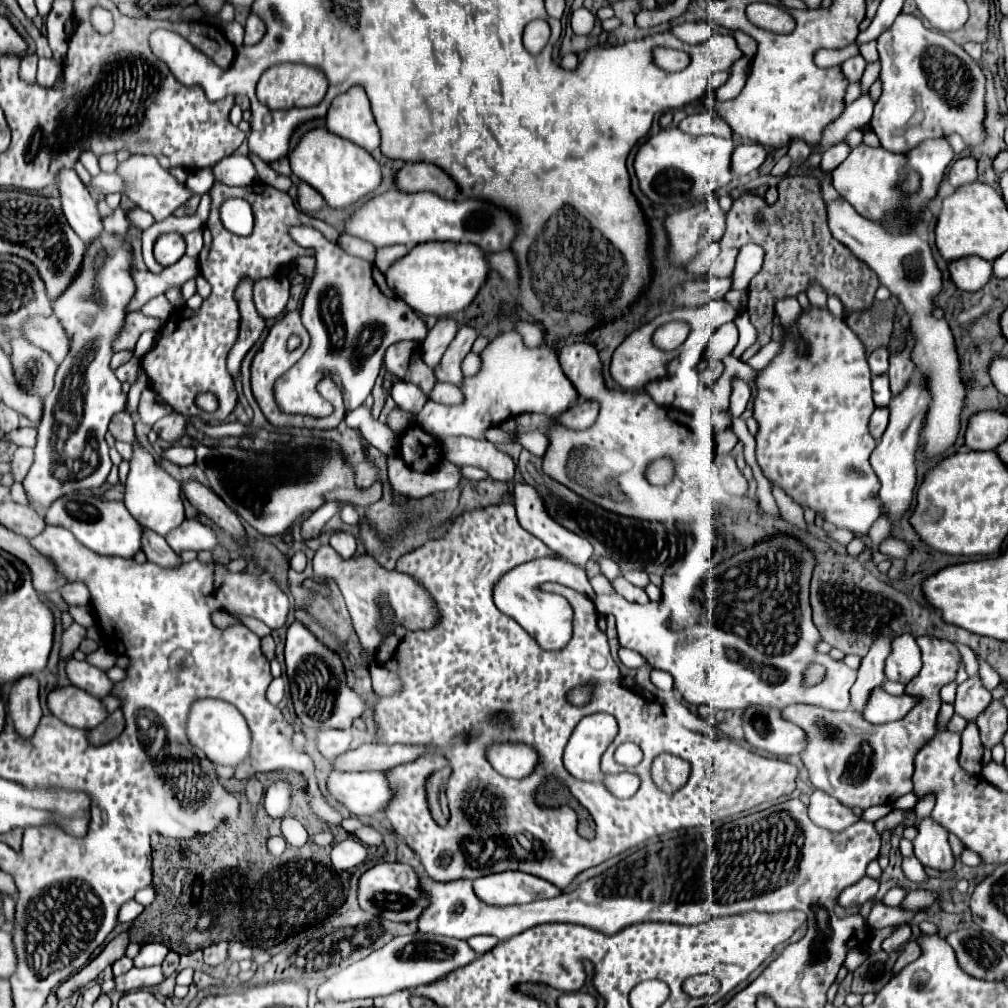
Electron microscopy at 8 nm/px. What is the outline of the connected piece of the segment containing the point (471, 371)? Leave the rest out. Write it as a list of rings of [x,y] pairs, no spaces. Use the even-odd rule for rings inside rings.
[[[470,352],[464,358],[464,376],[474,376],[478,370],[480,370],[480,356],[474,354],[474,352]]]

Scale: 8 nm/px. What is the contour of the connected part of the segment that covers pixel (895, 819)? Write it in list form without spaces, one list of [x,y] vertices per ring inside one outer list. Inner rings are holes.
[[[894,808],[890,814],[886,814],[884,818],[880,818],[880,820],[876,820],[876,822],[874,822],[874,824],[876,824],[878,834],[892,832],[892,830],[894,830],[894,828],[898,828],[900,824],[904,824],[906,816],[908,816],[908,810],[898,810],[898,808]]]

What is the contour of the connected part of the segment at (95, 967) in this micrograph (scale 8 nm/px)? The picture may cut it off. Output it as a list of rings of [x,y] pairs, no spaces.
[[[122,932],[120,936],[116,936],[114,940],[110,940],[106,944],[106,948],[88,964],[84,966],[76,976],[72,976],[70,980],[66,980],[60,988],[58,988],[58,998],[66,1000],[70,998],[76,990],[84,988],[90,980],[94,980],[106,966],[112,966],[116,960],[120,960],[126,954],[126,948],[130,944],[130,932]]]

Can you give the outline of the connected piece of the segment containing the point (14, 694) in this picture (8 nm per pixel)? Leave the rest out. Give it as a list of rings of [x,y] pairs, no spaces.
[[[34,676],[20,678],[8,696],[8,716],[14,720],[14,730],[22,738],[32,738],[42,718],[38,702],[38,680]]]

